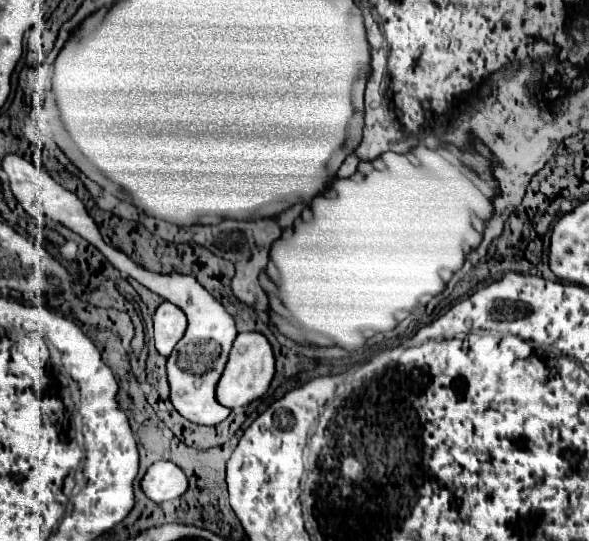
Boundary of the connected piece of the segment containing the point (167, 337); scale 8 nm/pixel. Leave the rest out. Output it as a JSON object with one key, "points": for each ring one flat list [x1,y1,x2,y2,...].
{"points":[[163,302,157,308,153,322,155,322,155,348,159,350,159,354,167,356,171,354,175,344,183,338,187,328,187,318,183,310,179,310,179,306]]}

